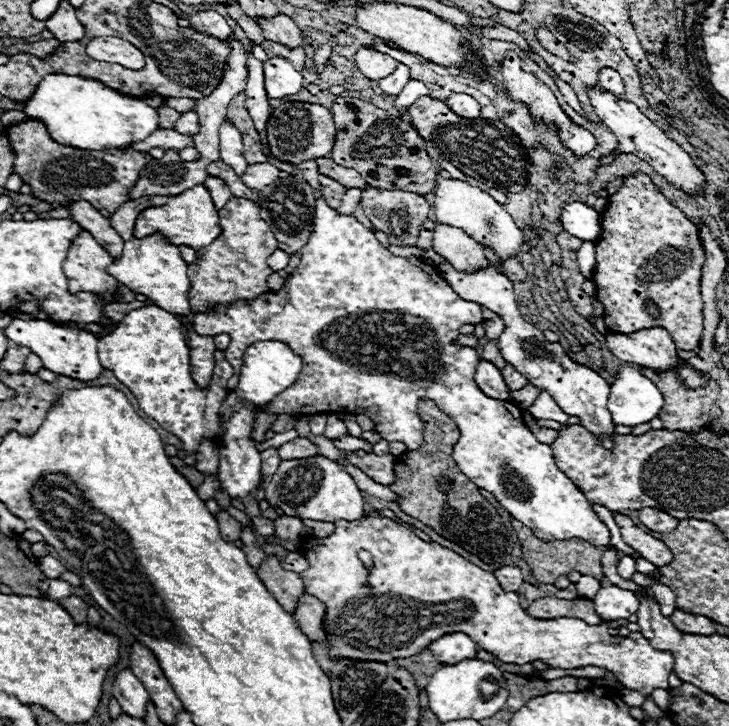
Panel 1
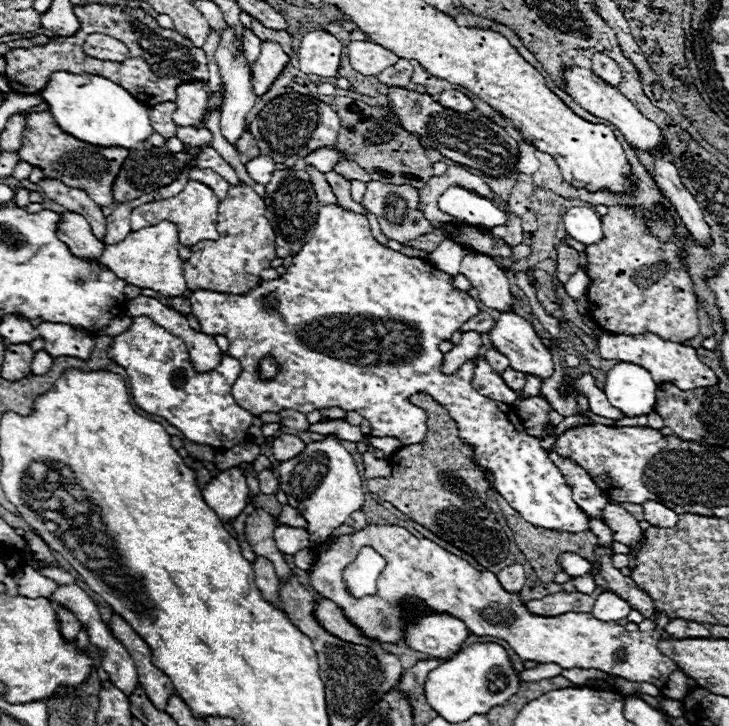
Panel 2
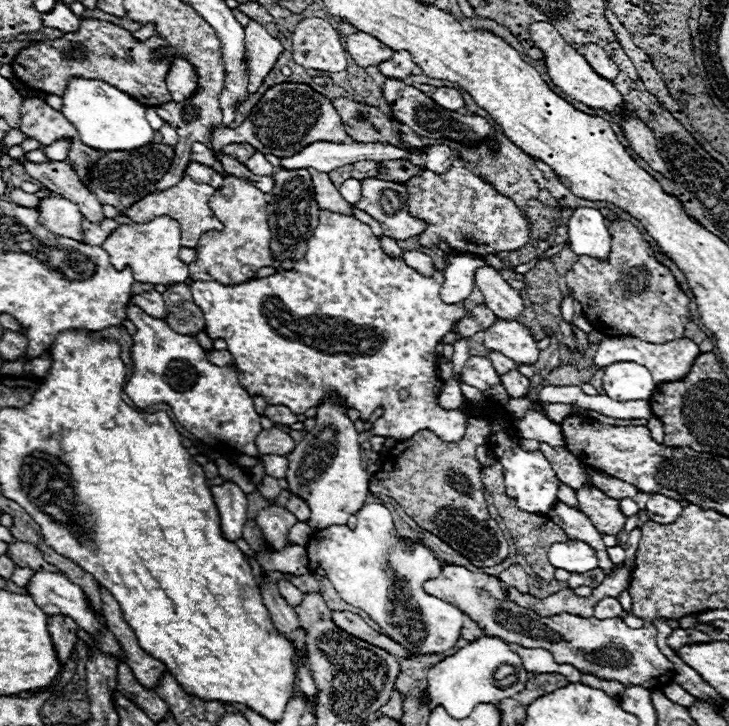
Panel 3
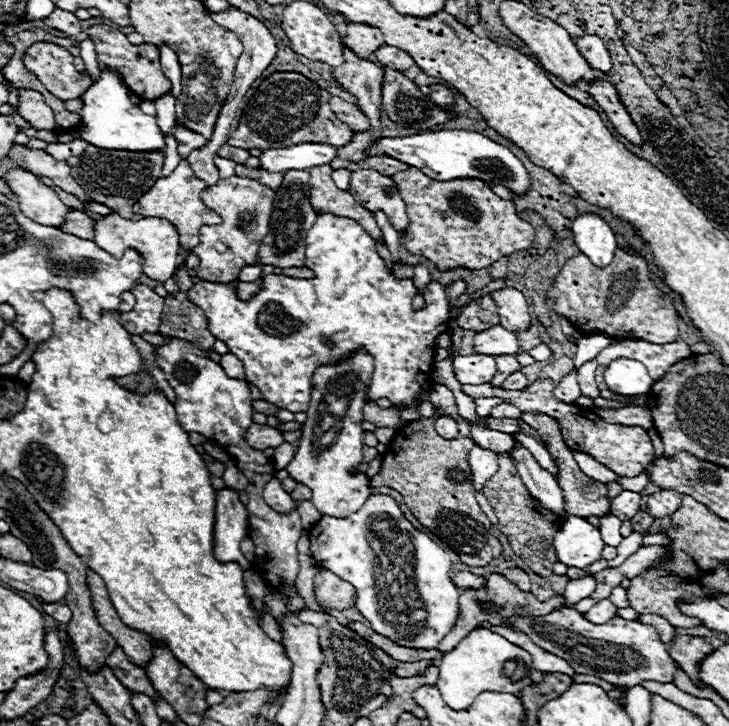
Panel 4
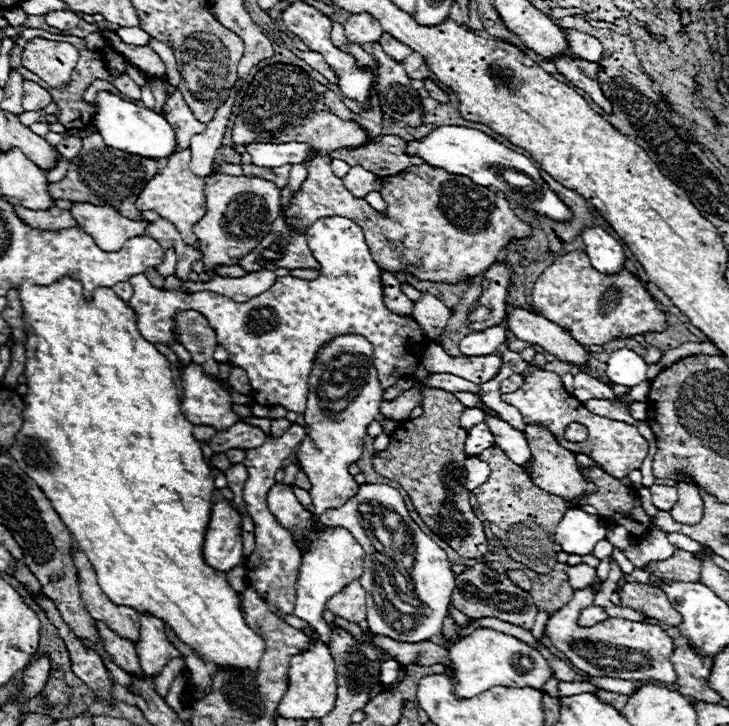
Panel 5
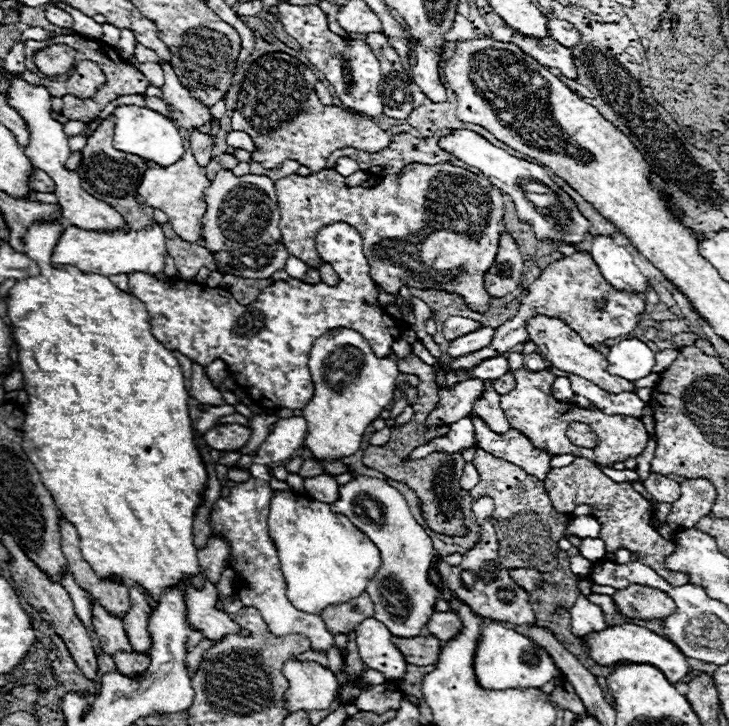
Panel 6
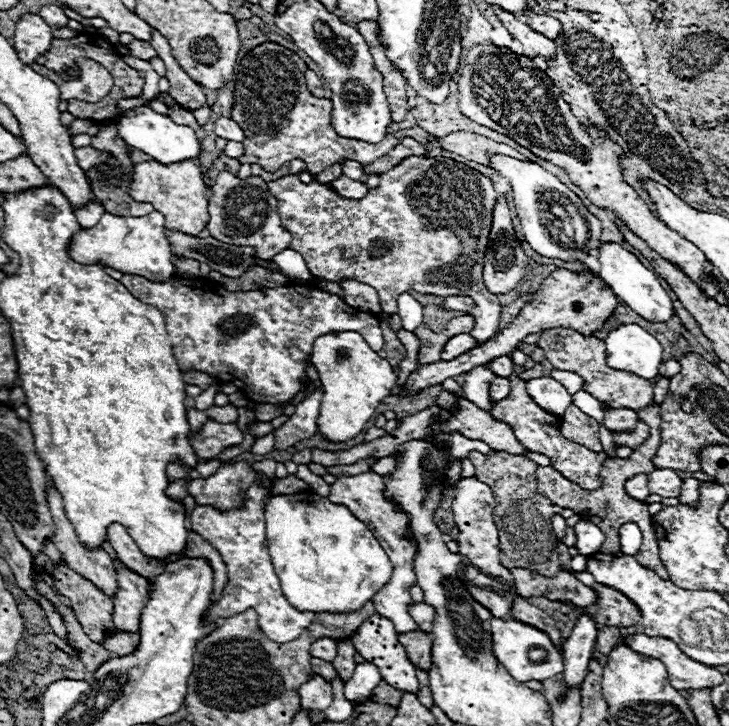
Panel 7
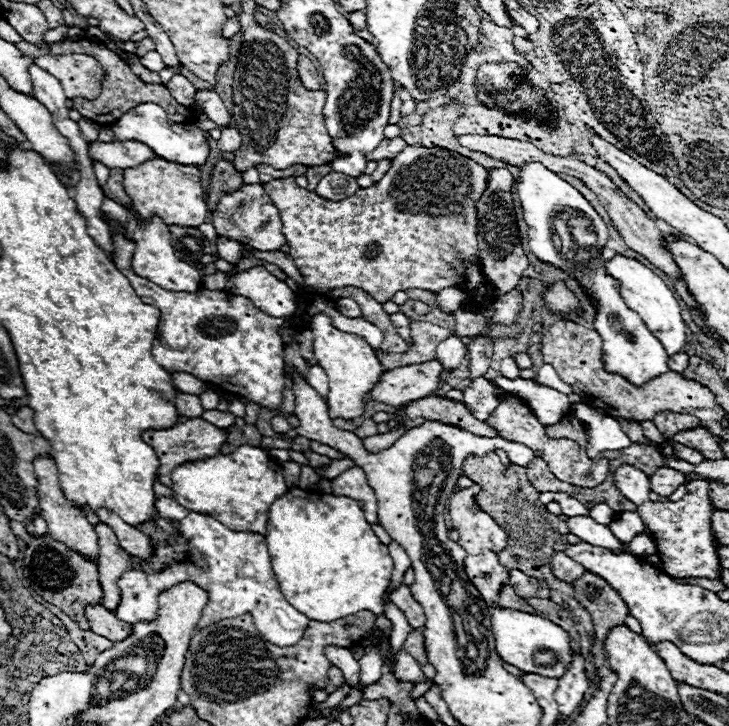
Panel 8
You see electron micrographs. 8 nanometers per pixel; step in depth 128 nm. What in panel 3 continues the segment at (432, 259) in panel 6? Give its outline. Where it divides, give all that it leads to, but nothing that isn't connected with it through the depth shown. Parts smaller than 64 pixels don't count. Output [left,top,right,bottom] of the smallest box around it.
[310,166,530,256]

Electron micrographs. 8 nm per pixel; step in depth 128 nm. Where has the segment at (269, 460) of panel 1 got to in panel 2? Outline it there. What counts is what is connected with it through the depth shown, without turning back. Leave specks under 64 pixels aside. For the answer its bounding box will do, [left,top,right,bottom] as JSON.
[258,470,278,494]

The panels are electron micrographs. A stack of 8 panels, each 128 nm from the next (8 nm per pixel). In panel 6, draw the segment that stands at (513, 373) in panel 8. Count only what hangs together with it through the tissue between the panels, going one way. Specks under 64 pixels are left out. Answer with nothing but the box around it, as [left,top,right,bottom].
[468,356,508,380]

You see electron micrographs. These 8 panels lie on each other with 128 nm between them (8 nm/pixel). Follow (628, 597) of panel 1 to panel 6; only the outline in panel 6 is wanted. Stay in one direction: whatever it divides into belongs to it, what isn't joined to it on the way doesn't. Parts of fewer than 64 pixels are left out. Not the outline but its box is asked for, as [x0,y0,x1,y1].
[570,596,608,636]

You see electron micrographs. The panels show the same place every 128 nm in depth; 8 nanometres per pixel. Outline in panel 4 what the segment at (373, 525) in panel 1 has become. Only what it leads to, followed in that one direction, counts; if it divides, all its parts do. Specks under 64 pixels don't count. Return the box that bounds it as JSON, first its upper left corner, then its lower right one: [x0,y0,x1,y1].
[452,572,676,686]

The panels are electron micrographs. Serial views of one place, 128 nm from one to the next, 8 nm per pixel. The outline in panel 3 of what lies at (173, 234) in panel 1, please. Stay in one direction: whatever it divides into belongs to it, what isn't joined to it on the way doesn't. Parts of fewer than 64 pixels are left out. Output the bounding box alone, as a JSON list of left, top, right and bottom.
[103,176,222,248]

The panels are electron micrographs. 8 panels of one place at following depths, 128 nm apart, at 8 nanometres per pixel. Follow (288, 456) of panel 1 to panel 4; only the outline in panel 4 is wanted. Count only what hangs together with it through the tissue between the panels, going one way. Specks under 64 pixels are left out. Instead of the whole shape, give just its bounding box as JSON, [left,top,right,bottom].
[246,424,286,450]

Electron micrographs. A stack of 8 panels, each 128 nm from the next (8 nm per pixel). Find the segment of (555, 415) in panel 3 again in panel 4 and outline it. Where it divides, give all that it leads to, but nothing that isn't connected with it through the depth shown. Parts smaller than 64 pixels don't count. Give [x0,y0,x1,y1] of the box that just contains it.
[553,369,581,404]

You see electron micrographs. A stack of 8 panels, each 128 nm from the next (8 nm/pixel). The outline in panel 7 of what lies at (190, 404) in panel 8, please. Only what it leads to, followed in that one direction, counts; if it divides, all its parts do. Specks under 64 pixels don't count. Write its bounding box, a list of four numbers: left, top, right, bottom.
[188,408,208,434]

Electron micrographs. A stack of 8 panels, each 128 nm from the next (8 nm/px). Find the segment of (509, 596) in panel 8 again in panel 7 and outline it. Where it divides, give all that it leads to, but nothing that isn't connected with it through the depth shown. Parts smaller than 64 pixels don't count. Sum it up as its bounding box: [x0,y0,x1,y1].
[512,596,562,652]

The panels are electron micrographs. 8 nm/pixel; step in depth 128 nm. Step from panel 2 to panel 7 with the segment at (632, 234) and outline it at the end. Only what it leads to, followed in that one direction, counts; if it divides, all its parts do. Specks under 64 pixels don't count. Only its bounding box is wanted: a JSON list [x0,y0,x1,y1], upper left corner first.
[398,268,618,394]

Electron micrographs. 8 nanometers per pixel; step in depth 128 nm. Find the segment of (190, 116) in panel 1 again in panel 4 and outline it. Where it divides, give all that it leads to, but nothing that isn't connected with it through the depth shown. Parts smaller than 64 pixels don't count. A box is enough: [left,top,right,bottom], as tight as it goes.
[160,46,182,98]

